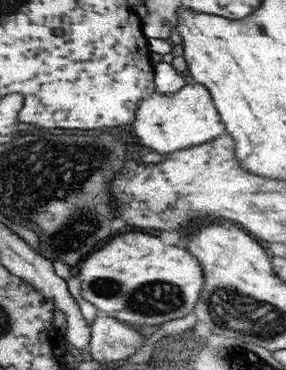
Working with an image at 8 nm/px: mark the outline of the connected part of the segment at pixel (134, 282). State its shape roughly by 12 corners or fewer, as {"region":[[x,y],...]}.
{"region":[[127,233],[75,269],[101,314],[161,326],[205,277],[183,247]]}

